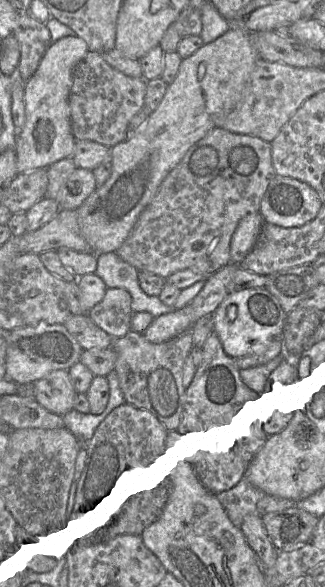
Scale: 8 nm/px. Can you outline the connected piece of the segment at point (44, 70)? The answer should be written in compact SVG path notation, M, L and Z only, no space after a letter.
M69 35L52 42L44 53L36 71L25 84L25 125L16 140L18 174L47 168L73 155L76 139L70 120L69 96L76 65L89 51L86 42Z

